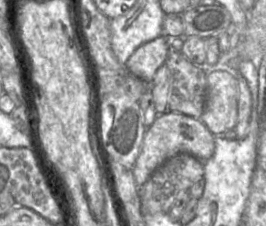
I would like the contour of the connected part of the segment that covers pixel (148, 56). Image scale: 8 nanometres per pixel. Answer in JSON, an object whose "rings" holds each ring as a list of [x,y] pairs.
{"rings":[[[161,35],[139,46],[126,62],[125,68],[132,75],[150,84],[158,69],[166,62],[170,51],[168,37]]]}

